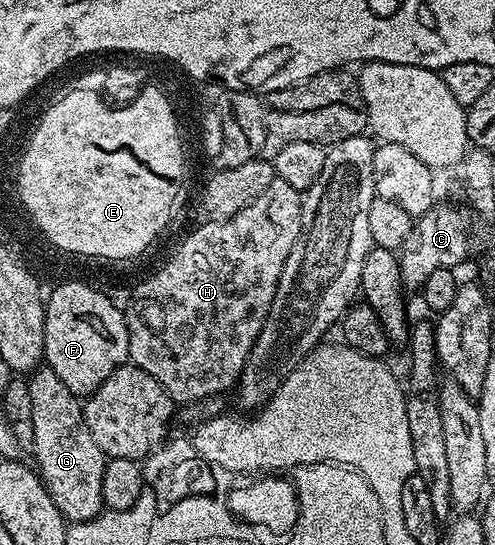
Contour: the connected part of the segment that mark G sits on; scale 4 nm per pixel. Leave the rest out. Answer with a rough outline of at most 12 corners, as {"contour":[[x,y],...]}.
{"contour":[[30,371],[37,473],[68,523],[105,509],[80,399]]}

